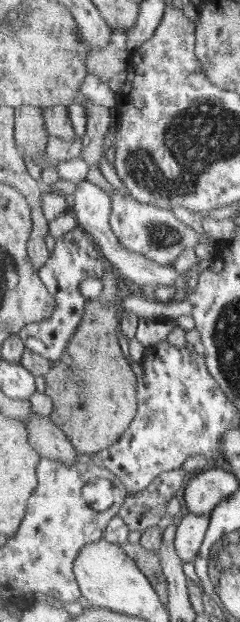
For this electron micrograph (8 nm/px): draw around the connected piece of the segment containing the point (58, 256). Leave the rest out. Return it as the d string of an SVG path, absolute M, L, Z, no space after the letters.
M77 226L56 239L51 258L39 271L44 286L49 289L56 300L56 309L48 319L25 325L21 329L19 334L27 348L41 353L52 361L52 364L62 359L69 341L82 321L88 301L82 295L80 285L86 279L101 280L105 274L105 264L105 255L98 249L91 235L81 227Z

